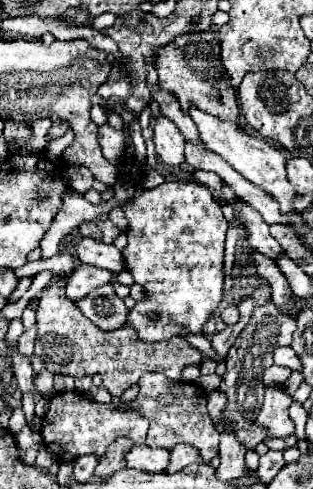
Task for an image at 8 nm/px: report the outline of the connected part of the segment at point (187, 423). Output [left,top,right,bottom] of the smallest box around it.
[133,374,219,464]

